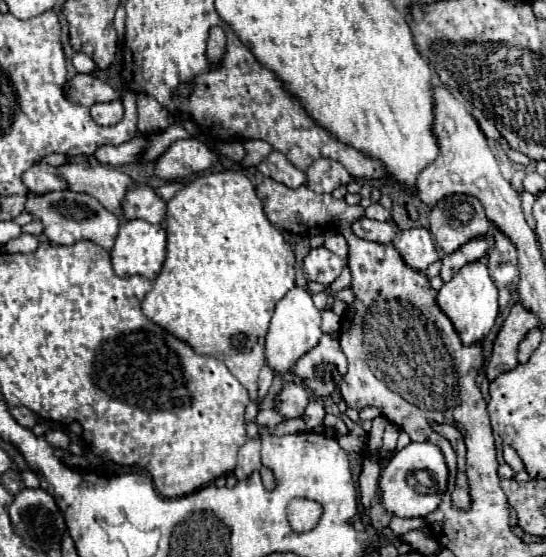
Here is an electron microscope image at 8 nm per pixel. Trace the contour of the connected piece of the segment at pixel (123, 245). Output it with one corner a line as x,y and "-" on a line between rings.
130,219
120,227
120,233
116,237
110,255
112,255
112,267
118,277
142,275
154,281
166,259
166,231
160,225
152,225
142,219

